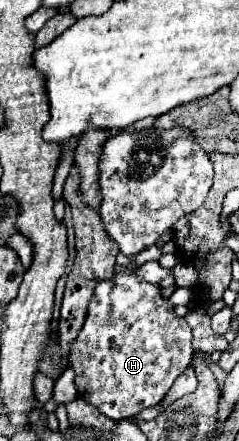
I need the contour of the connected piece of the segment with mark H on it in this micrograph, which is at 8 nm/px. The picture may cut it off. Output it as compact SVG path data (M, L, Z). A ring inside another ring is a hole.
M125 267L125 271L117 273L109 281L101 281L95 287L85 325L77 341L71 345L69 355L79 391L77 395L81 395L91 405L97 405L97 409L111 419L137 415L139 411L163 401L177 375L187 369L193 353L189 325L181 317L177 317L173 305L161 297L161 287L135 279L131 275L133 269L135 267Z

